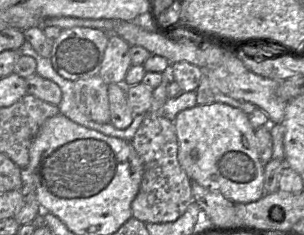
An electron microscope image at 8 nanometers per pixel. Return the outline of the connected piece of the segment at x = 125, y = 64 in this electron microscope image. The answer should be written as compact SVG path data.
M109 34L99 76L109 85L123 84L125 76L132 66L129 55L130 45L121 37Z

